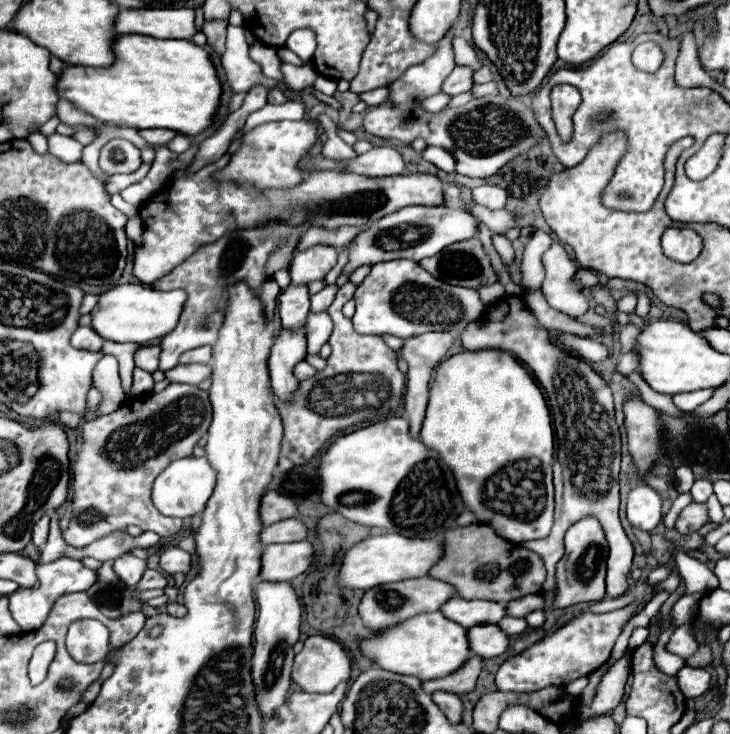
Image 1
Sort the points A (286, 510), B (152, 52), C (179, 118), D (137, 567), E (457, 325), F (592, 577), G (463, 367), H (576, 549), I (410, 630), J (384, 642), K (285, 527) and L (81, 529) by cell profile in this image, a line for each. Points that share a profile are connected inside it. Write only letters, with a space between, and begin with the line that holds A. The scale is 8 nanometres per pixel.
A
B C
D
E
F H
G
I J
K
L

